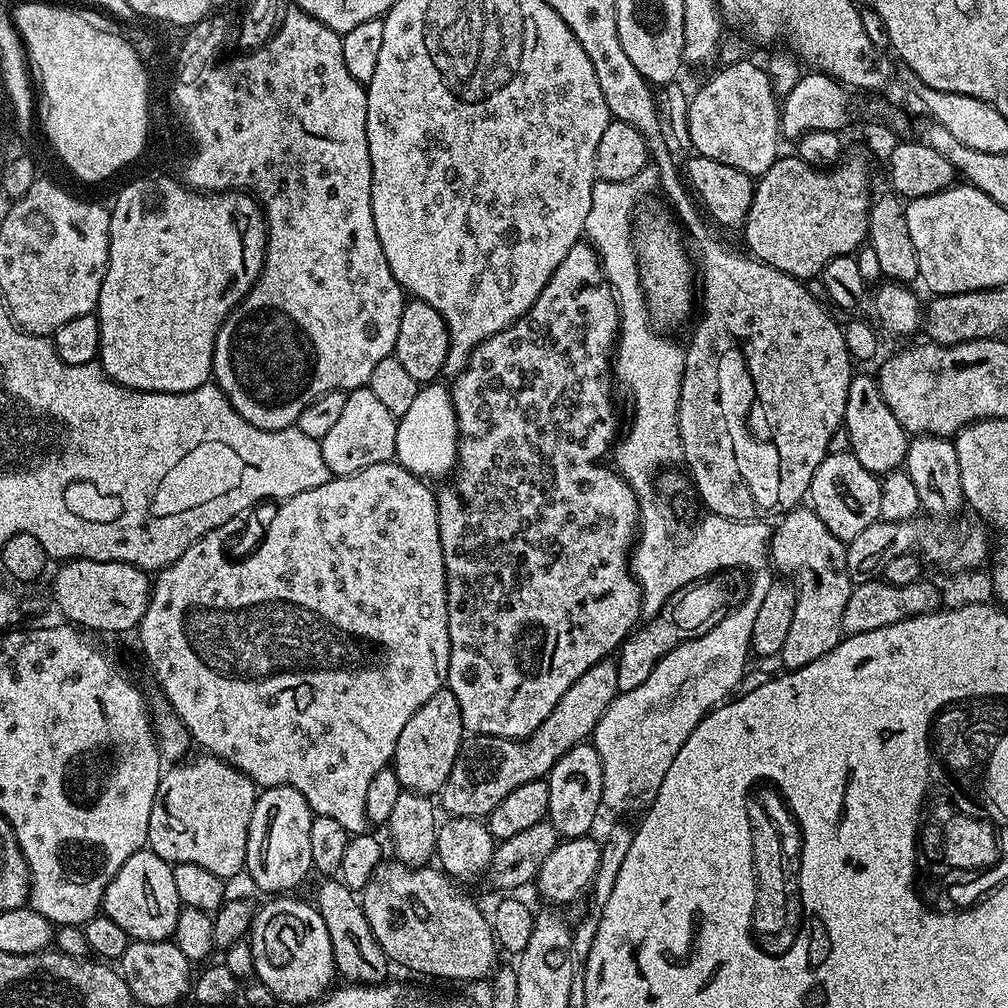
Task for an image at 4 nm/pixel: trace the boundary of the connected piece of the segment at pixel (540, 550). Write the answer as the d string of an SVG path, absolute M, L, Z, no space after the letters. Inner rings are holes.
M581 242L575 244L570 250L570 254L566 254L566 258L562 258L562 262L558 262L558 268L554 270L550 282L546 282L542 294L538 294L538 298L534 304L530 306L530 310L526 310L526 314L522 314L514 323L510 326L506 326L498 334L494 334L490 338L483 340L470 354L467 366L465 366L465 368L451 381L450 391L452 393L452 405L454 406L454 414L458 422L458 434L460 438L456 442L456 466L450 476L452 484L448 484L444 489L439 489L439 491L436 492L436 509L438 510L440 541L442 542L442 550L444 551L444 573L448 575L450 666L448 667L446 686L452 691L454 698L458 700L458 710L462 714L465 733L478 736L501 736L507 740L519 740L531 736L534 730L538 730L538 726L542 726L542 722L546 722L546 718L550 718L550 714L554 710L554 706L558 706L562 694L566 694L566 690L570 690L570 686L574 686L574 682L578 682L578 678L582 678L582 674L586 674L586 670L590 670L590 666L594 666L602 659L611 657L613 653L629 639L628 631L635 626L636 619L641 619L642 597L640 594L640 584L637 582L635 576L632 575L632 566L630 563L634 541L638 536L640 501L636 499L634 490L628 485L627 480L621 478L619 472L613 470L611 467L608 467L608 469L603 468L600 464L596 464L596 460L602 459L607 452L609 455L610 449L613 447L614 441L618 436L618 431L616 432L616 404L612 401L612 384L614 385L614 349L616 347L619 330L620 305L616 303L616 295L613 294L612 288L609 286L608 279L604 273L604 268L600 265L600 255L596 253L596 249L593 248L591 244Z

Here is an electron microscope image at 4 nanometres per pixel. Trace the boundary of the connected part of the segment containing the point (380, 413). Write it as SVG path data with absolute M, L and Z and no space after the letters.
M368 387L347 393L341 416L320 441L322 458L326 458L326 466L333 476L349 476L358 470L366 470L366 466L389 463L396 454L396 421L397 417L392 416L378 398L374 398Z

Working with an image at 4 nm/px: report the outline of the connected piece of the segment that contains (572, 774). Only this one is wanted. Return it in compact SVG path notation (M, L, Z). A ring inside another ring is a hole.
M585 742L566 750L562 758L546 777L550 790L550 806L548 807L549 824L554 826L557 837L573 840L579 836L587 836L596 824L596 815L602 812L602 762L600 755L591 742Z

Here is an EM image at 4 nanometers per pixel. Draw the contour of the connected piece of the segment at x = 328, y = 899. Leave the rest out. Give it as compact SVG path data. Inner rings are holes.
M324 878L320 889L316 892L314 906L322 914L322 922L326 922L326 931L330 933L330 946L334 954L336 971L345 981L353 984L382 984L389 979L388 956L378 946L374 934L370 930L370 922L366 922L364 905L353 889L347 888L339 878Z

